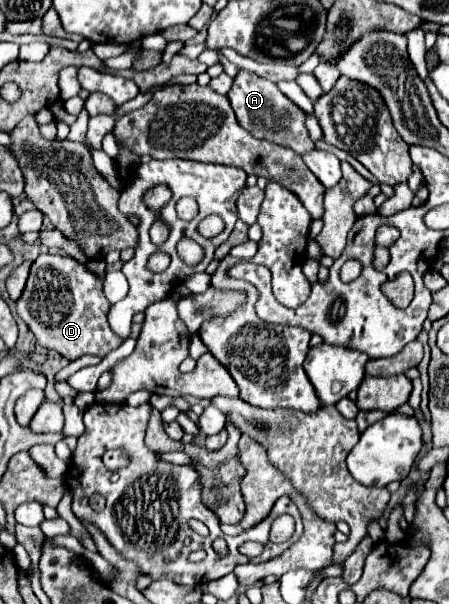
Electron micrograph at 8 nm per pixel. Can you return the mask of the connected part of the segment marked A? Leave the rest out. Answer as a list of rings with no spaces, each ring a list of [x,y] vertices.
[[[239,71],[231,91],[227,93],[231,107],[237,115],[237,121],[243,129],[247,129],[251,135],[257,135],[259,139],[269,139],[279,145],[287,145],[295,149],[297,153],[308,153],[315,148],[315,143],[309,137],[305,129],[306,113],[303,113],[299,107],[295,107],[275,83],[261,79],[259,75],[253,75],[249,71]]]

